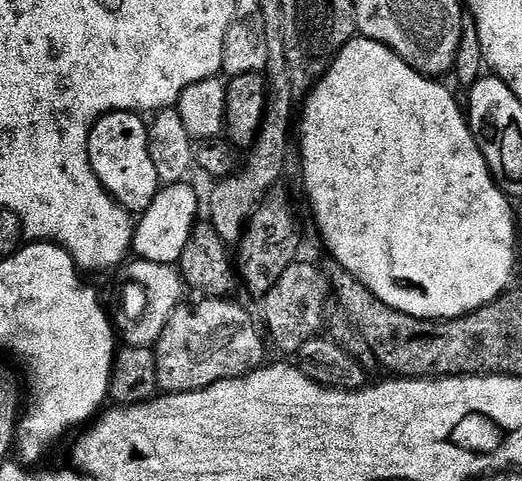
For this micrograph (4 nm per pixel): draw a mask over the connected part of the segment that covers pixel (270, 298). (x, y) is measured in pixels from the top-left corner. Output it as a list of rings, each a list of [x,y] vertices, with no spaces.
[[[297,261],[292,264],[292,266],[288,267],[286,269],[286,273],[282,273],[282,277],[278,277],[278,285],[274,285],[274,289],[270,289],[270,293],[266,293],[262,297],[262,303],[264,303],[264,323],[263,326],[266,328],[268,326],[267,334],[270,336],[272,334],[272,339],[274,342],[276,342],[276,347],[280,351],[290,351],[290,353],[296,353],[300,349],[302,349],[302,345],[305,345],[308,341],[311,339],[317,338],[325,330],[325,319],[324,319],[324,313],[325,308],[328,307],[330,303],[330,288],[328,285],[328,280],[324,278],[323,270],[319,266],[315,267],[312,263],[303,263],[303,261]]]

